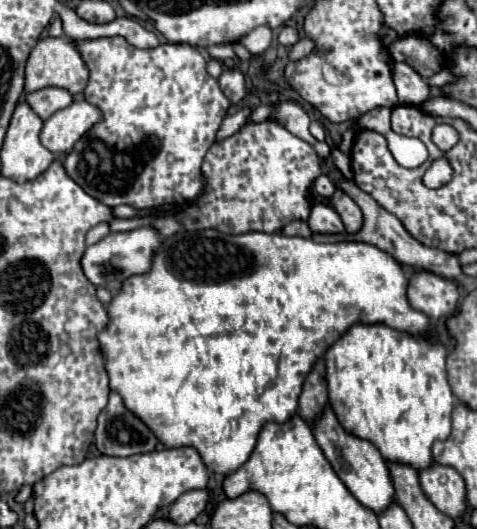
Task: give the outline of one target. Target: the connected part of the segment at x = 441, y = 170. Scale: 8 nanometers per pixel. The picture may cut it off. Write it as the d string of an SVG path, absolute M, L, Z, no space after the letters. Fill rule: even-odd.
M435 160L433 166L429 166L429 170L423 176L423 184L427 188L441 188L443 184L447 184L447 180L451 180L451 166L447 164L447 160Z

